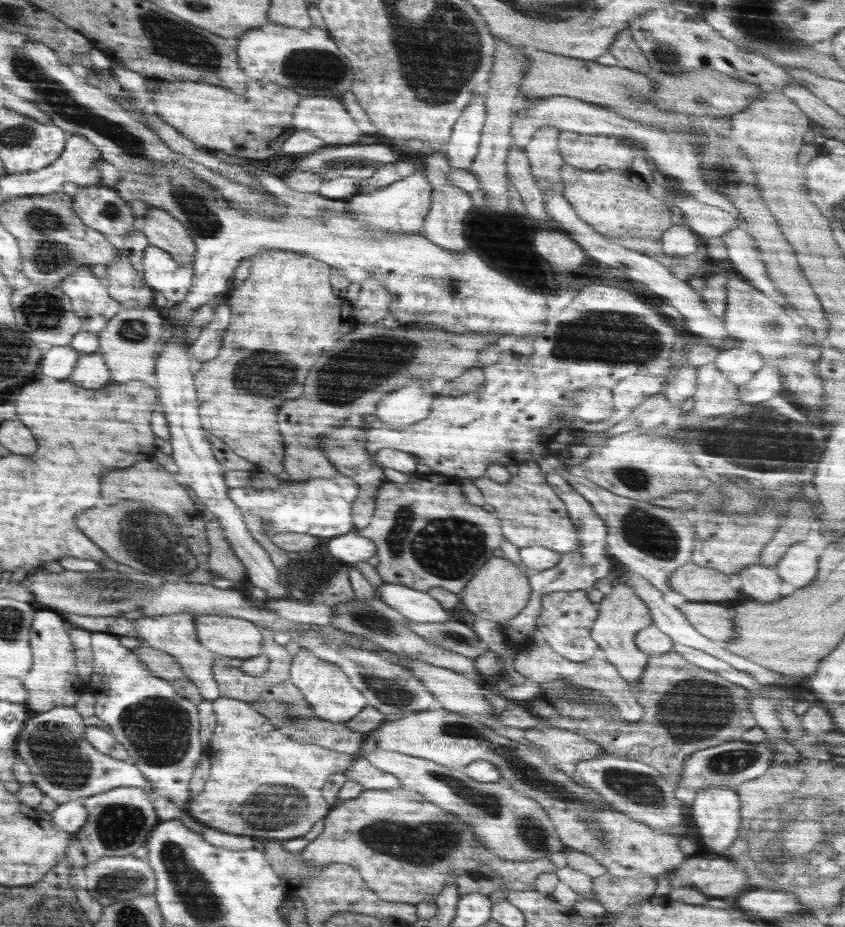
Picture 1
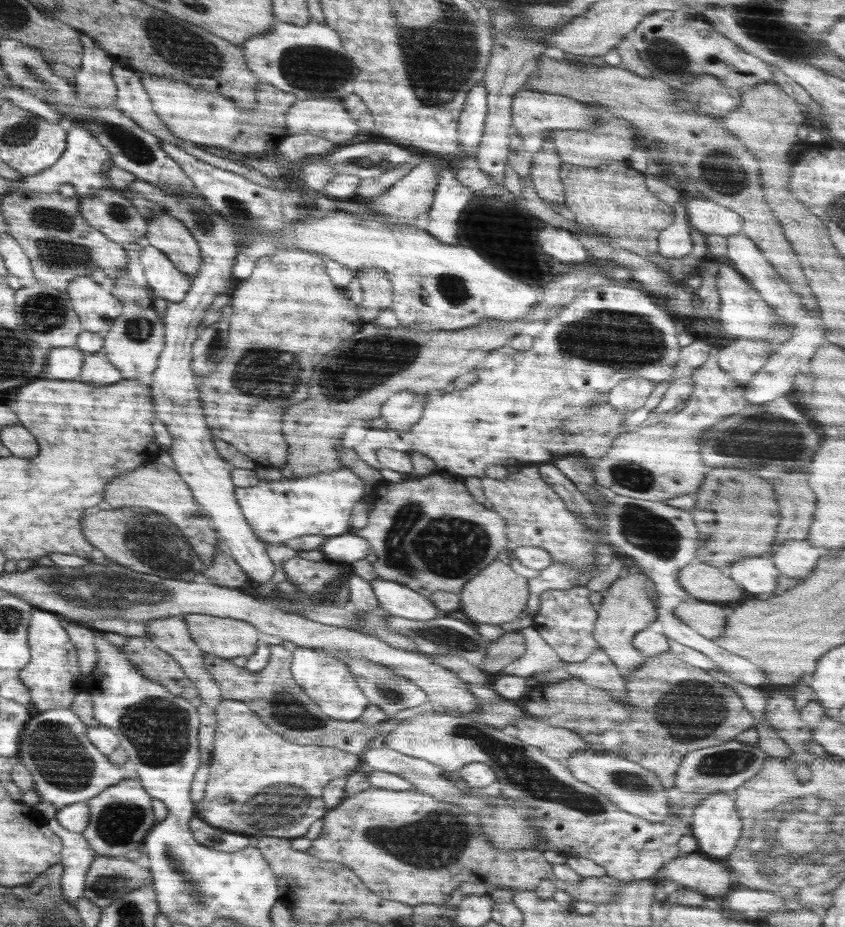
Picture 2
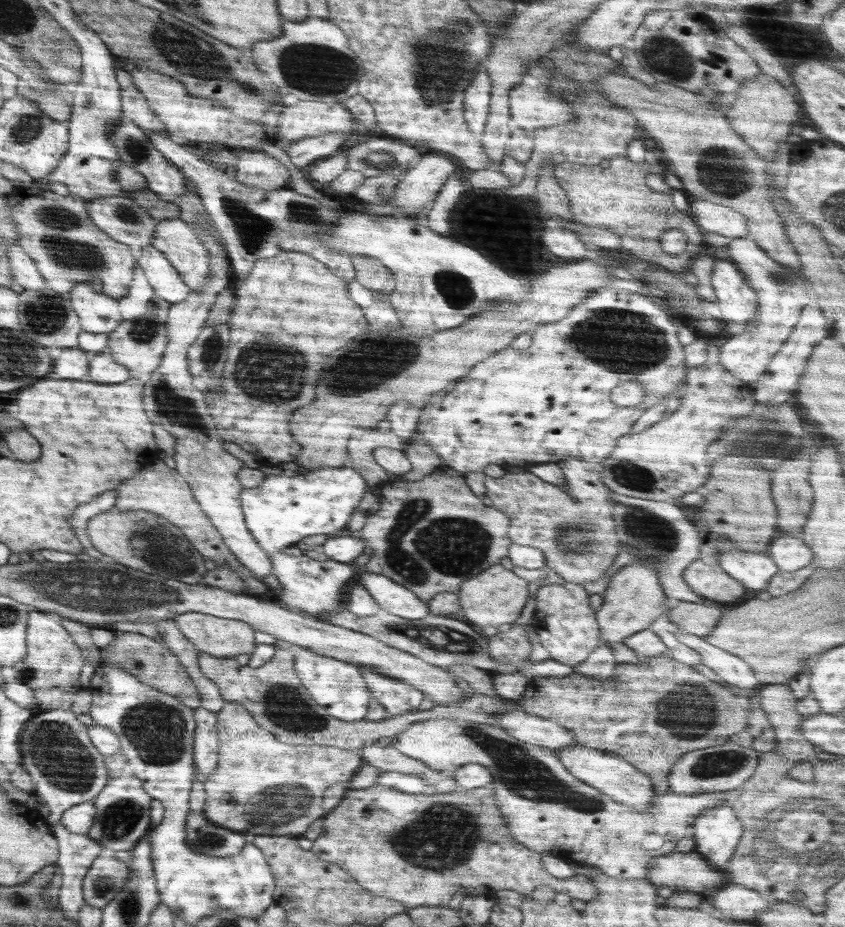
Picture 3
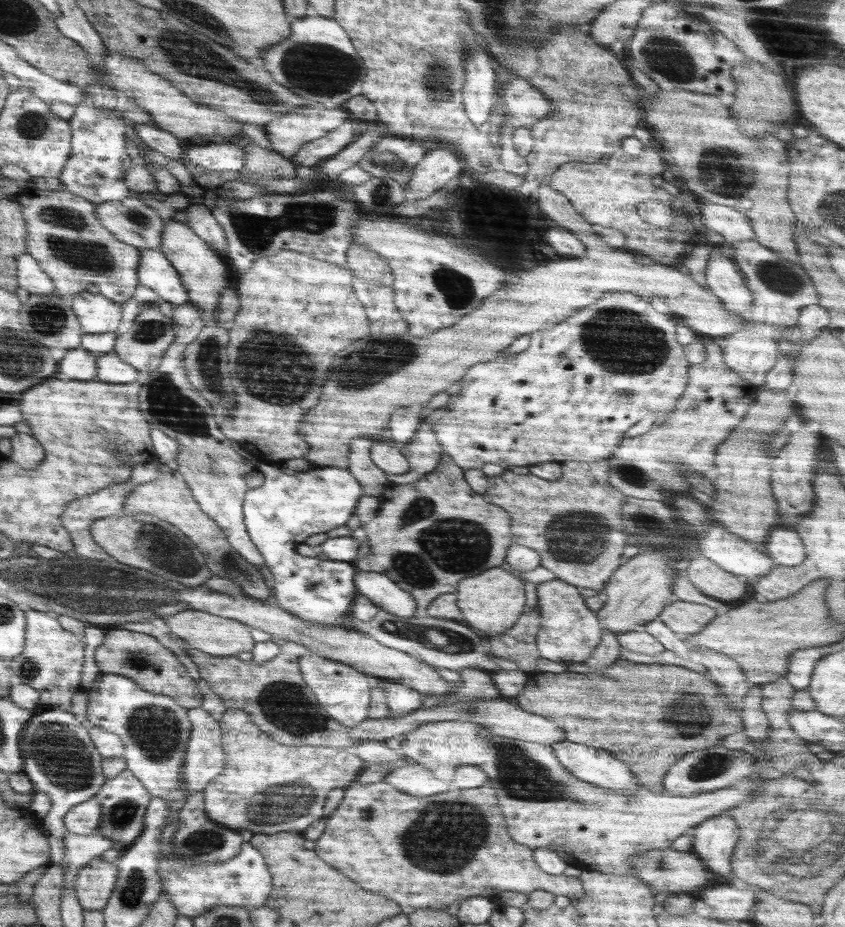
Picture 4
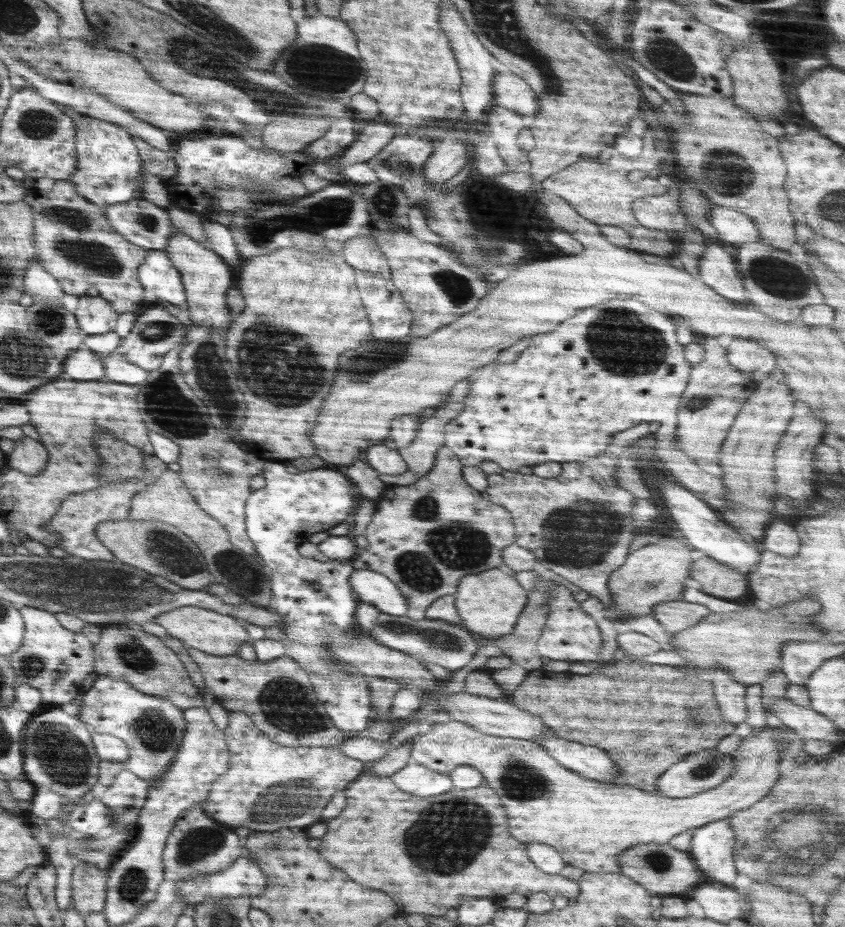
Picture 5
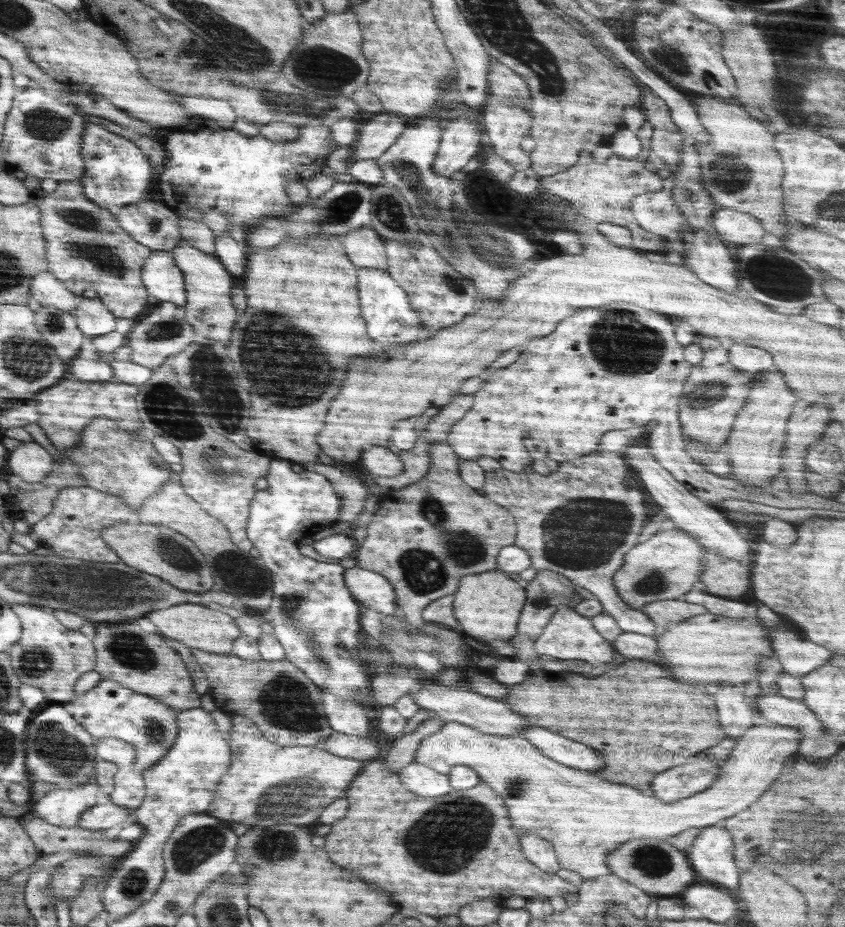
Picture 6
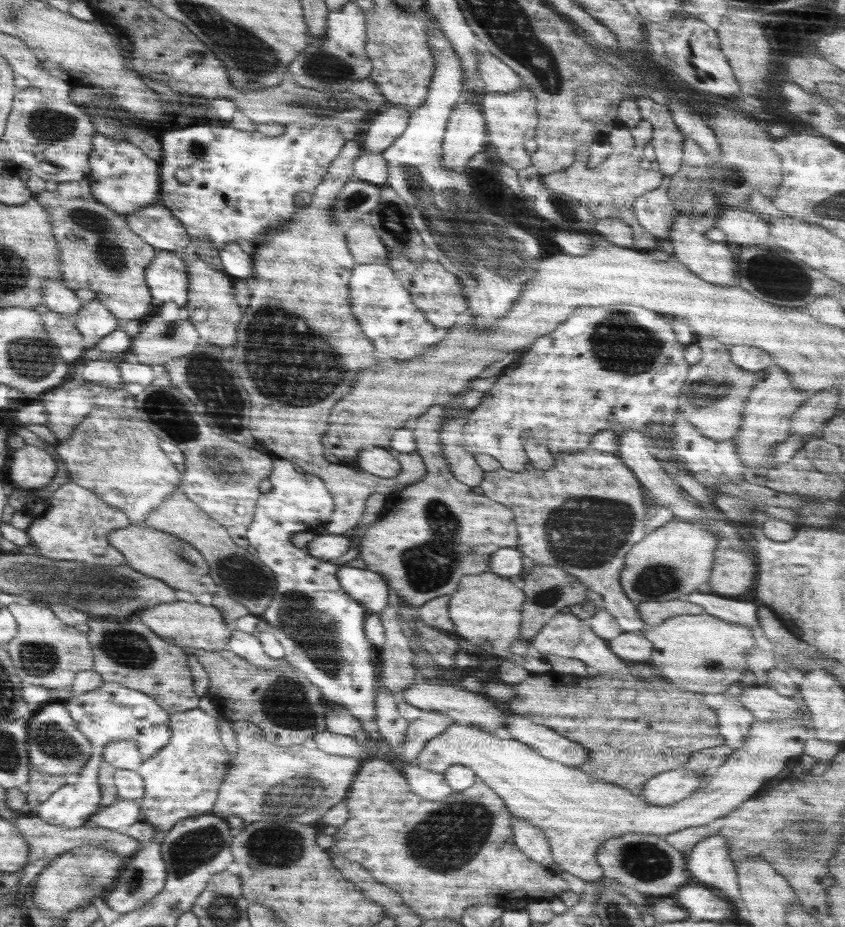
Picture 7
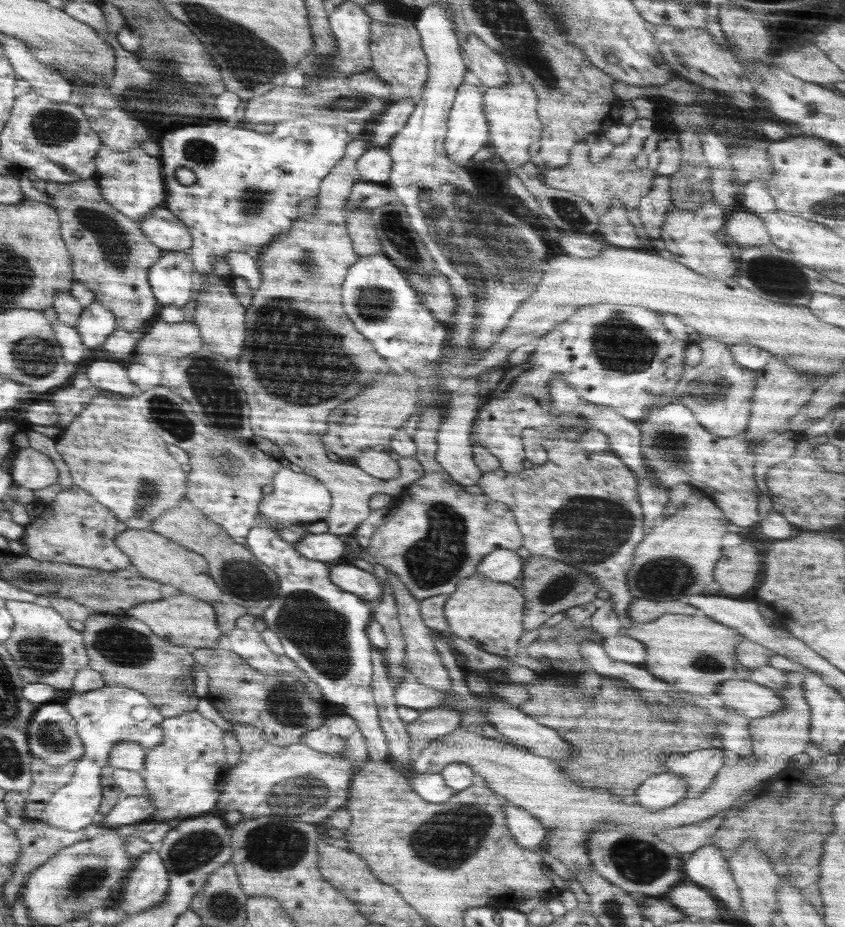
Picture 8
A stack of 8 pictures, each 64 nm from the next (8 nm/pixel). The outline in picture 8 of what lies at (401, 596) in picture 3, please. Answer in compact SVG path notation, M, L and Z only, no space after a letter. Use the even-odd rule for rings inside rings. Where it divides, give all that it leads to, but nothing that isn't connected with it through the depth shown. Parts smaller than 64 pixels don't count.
M350 560L338 561L330 565L330 580L346 592L352 592L368 602L378 604L382 598L382 583L363 569L353 565Z

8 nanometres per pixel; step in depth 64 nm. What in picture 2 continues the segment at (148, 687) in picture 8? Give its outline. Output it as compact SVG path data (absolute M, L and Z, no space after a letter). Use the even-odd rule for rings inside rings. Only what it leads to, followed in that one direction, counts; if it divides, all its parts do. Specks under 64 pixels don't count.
M126 636L126 640L125 645L118 647L140 669L142 675L162 683L170 693L190 701L195 707L202 704L195 683L168 652L156 648L147 636Z

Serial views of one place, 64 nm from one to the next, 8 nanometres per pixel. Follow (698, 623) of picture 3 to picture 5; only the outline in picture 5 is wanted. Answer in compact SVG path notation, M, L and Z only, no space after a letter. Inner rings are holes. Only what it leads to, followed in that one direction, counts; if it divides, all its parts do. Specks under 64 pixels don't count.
M680 600L660 602L652 608L652 617L660 622L670 632L680 632L696 626L700 620L707 618L710 610L700 604L690 604Z

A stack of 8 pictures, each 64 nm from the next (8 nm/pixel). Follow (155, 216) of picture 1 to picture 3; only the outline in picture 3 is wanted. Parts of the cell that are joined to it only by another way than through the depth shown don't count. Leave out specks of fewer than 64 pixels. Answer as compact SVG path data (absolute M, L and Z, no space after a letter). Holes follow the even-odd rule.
M180 218L159 220L154 227L152 246L166 255L191 291L206 283L210 256L188 223Z

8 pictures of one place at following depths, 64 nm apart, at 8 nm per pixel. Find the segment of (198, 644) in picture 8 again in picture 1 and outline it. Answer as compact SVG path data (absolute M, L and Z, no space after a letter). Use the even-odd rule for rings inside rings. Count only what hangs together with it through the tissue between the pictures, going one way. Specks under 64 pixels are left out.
M202 614L195 622L198 641L226 660L254 658L263 652L263 634L248 620Z

